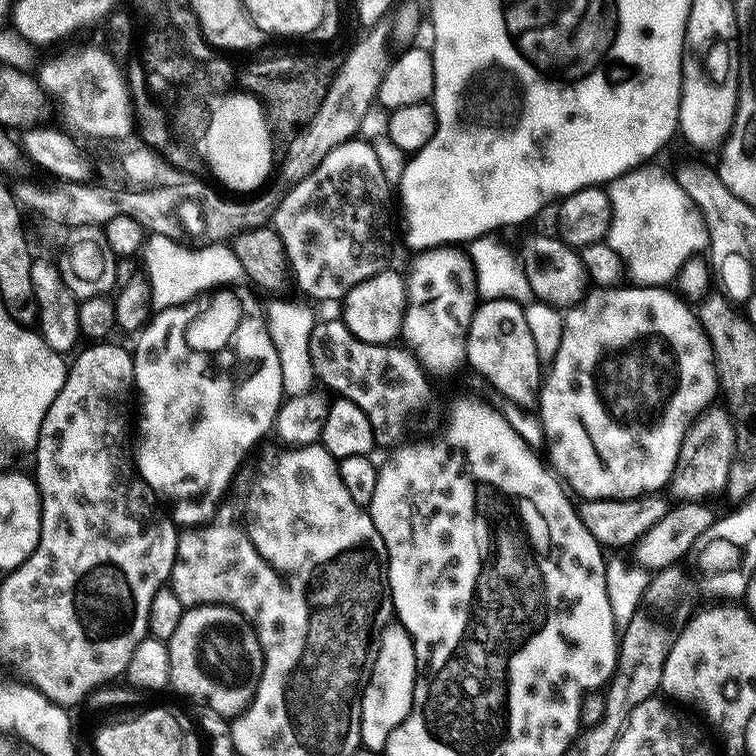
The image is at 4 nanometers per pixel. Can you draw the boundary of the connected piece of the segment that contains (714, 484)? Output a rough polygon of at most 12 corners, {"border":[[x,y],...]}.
{"border":[[727,407],[686,430],[671,491],[703,501],[727,489],[736,439]]}

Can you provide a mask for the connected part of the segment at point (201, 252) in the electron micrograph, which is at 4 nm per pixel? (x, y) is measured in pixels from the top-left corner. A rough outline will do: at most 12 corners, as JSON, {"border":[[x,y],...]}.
{"border":[[149,235],[142,272],[153,309],[245,283],[227,243],[192,249]]}

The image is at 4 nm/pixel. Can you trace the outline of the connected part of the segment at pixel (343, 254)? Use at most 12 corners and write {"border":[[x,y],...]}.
{"border":[[340,144],[277,199],[270,227],[312,300],[389,267],[373,145]]}

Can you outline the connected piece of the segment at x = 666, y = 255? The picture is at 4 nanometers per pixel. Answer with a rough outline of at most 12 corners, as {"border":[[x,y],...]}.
{"border":[[676,178],[607,185],[606,243],[636,286],[668,286],[709,247]]}

